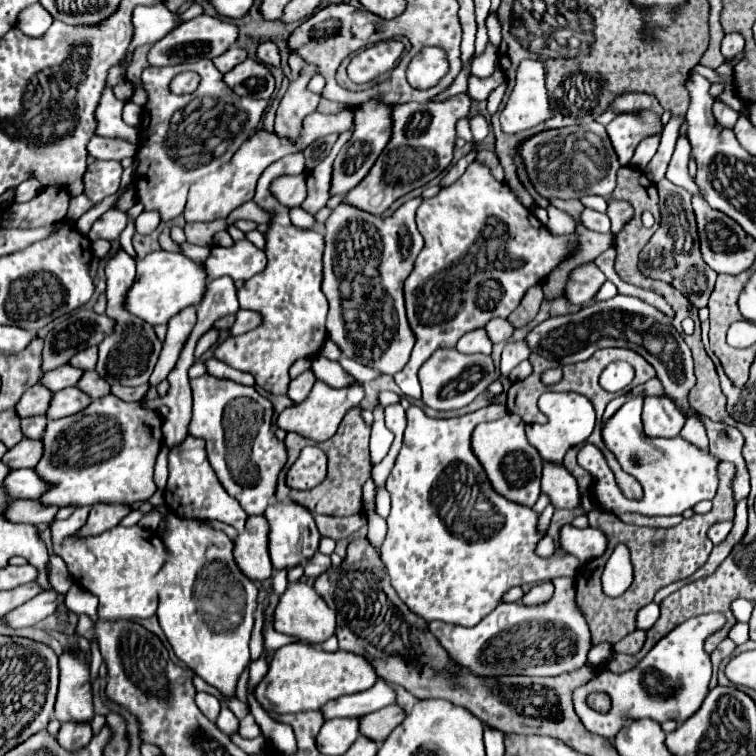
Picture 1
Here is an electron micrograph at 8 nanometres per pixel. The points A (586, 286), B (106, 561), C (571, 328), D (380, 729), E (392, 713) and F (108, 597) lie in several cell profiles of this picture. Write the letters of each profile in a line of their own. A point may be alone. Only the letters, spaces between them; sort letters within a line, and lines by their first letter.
A
B F
C
D E

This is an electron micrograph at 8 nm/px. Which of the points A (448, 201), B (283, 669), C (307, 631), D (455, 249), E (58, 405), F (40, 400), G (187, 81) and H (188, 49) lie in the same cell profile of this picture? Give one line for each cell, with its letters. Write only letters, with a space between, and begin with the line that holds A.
A D
B
C
E
F
G
H

